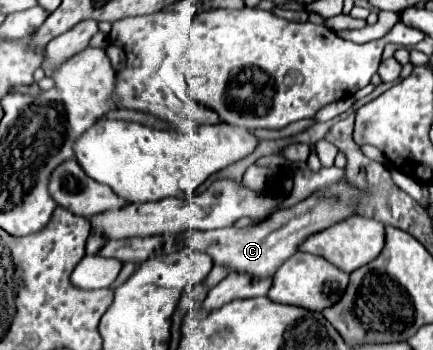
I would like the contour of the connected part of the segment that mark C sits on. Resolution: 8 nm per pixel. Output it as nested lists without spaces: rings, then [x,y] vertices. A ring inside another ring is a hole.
[[[340,182],[328,188],[326,194],[316,192],[312,196],[308,196],[306,200],[294,204],[292,208],[286,210],[278,210],[272,216],[268,216],[268,220],[260,222],[258,226],[248,226],[248,228],[218,228],[218,230],[206,230],[206,232],[192,232],[190,236],[190,248],[192,250],[200,250],[206,252],[214,258],[214,264],[224,264],[230,270],[236,272],[248,272],[256,278],[266,278],[272,276],[276,272],[276,268],[280,268],[280,264],[284,264],[284,260],[288,260],[294,252],[298,252],[298,246],[310,236],[316,234],[332,224],[336,224],[338,220],[344,220],[346,216],[354,214],[354,198],[358,196],[356,188]]]

